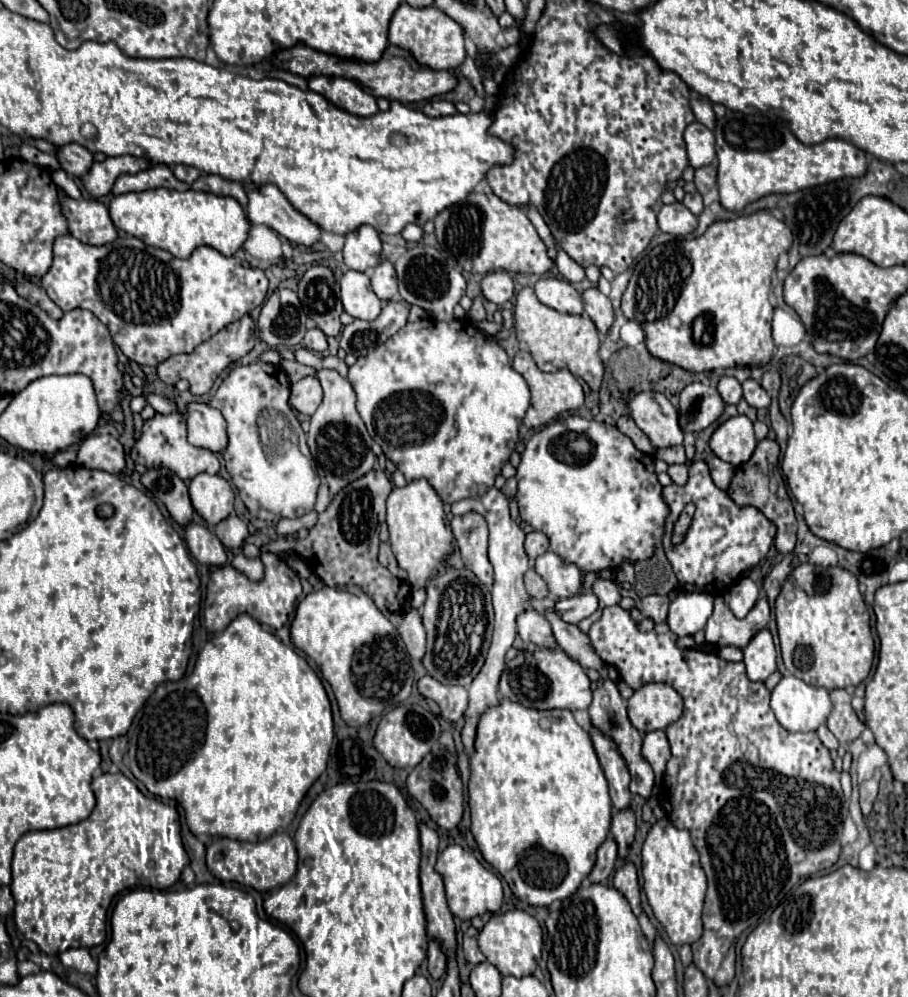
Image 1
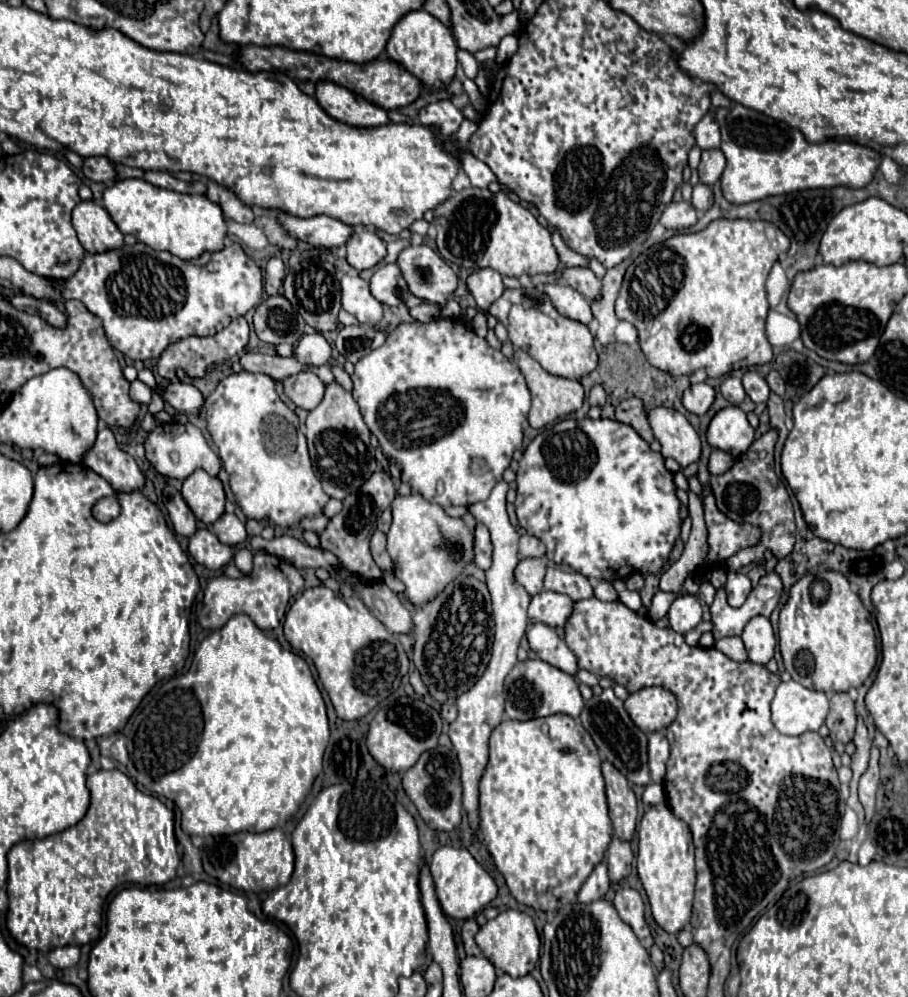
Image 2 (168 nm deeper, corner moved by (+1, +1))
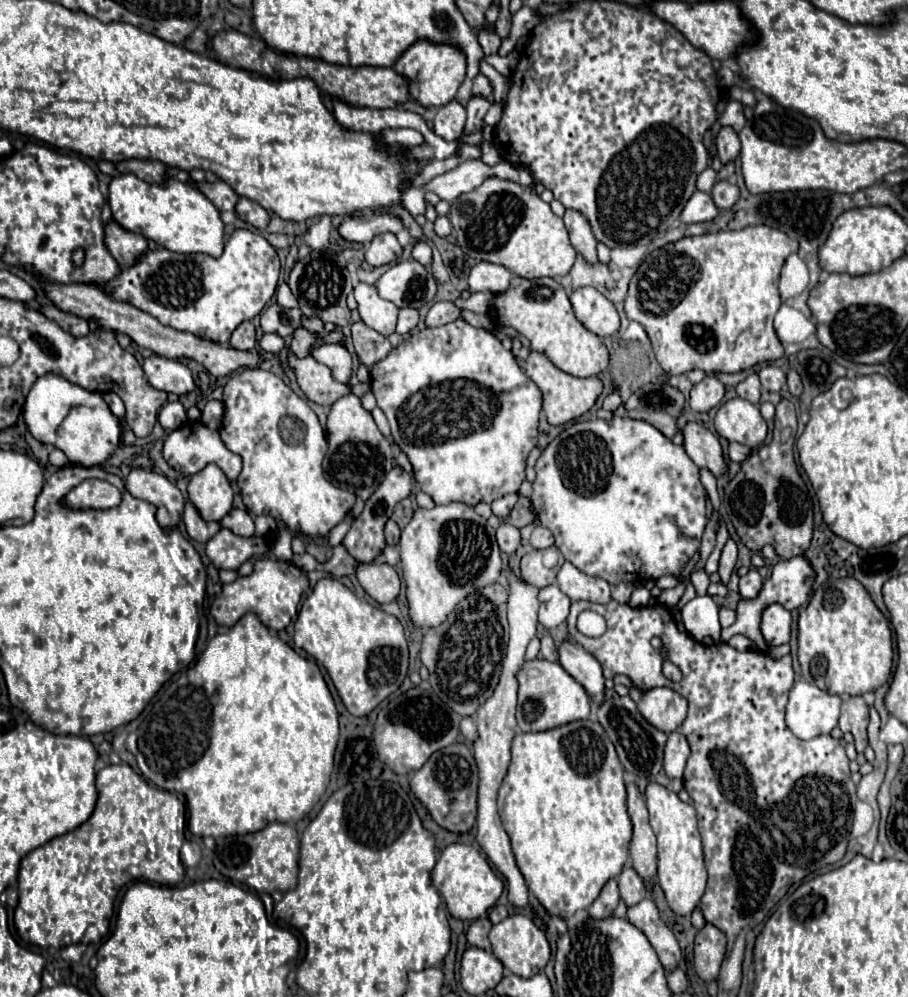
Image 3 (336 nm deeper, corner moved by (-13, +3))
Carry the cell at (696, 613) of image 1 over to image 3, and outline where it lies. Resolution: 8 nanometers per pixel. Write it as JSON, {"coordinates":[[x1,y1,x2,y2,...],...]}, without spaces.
{"coordinates":[[695,596,691,602,687,602,681,610,681,618,685,624,685,630,695,638,711,638,713,642,721,640,721,624,719,624,719,606,713,602,711,596]]}

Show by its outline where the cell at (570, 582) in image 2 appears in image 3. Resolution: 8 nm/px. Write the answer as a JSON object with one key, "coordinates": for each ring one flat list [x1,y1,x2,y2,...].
{"coordinates":[[565,562,557,574,557,586,565,592,573,602,591,600,599,604,607,604,611,600,611,588,605,580,593,578,577,570,571,562]]}

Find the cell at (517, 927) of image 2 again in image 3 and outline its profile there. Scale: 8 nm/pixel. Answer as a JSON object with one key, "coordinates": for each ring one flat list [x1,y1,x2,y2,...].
{"coordinates":[[525,914,507,916,503,922,495,924,489,932,489,940,493,946,493,954,501,960,501,964,521,978,531,978,539,974,551,958,551,948,545,938,545,932,533,922,533,918]]}

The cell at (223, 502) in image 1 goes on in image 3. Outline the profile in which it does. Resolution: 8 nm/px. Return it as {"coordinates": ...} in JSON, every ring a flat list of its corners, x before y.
{"coordinates":[[207,464,191,476,189,500,195,504,203,520,221,522,233,508,233,488,217,464]]}

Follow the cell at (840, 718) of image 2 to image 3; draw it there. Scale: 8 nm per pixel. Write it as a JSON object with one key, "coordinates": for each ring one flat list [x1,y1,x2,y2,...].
{"coordinates":[[847,696,841,704,839,726,843,732,851,732,855,738,857,752,863,752,867,746,867,724,869,724,869,706,861,696]]}

